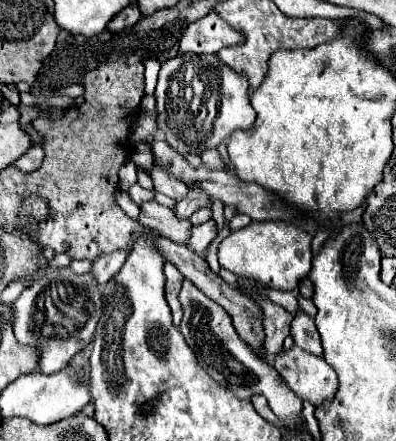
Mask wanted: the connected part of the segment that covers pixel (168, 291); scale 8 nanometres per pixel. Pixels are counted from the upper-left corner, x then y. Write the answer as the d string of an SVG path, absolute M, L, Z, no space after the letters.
M165 264L165 276L167 276L167 282L165 282L165 298L167 298L167 304L171 308L171 314L173 314L173 324L179 324L181 322L181 304L177 300L177 292L181 288L181 280L183 276L179 274L177 268L173 268L173 264Z

